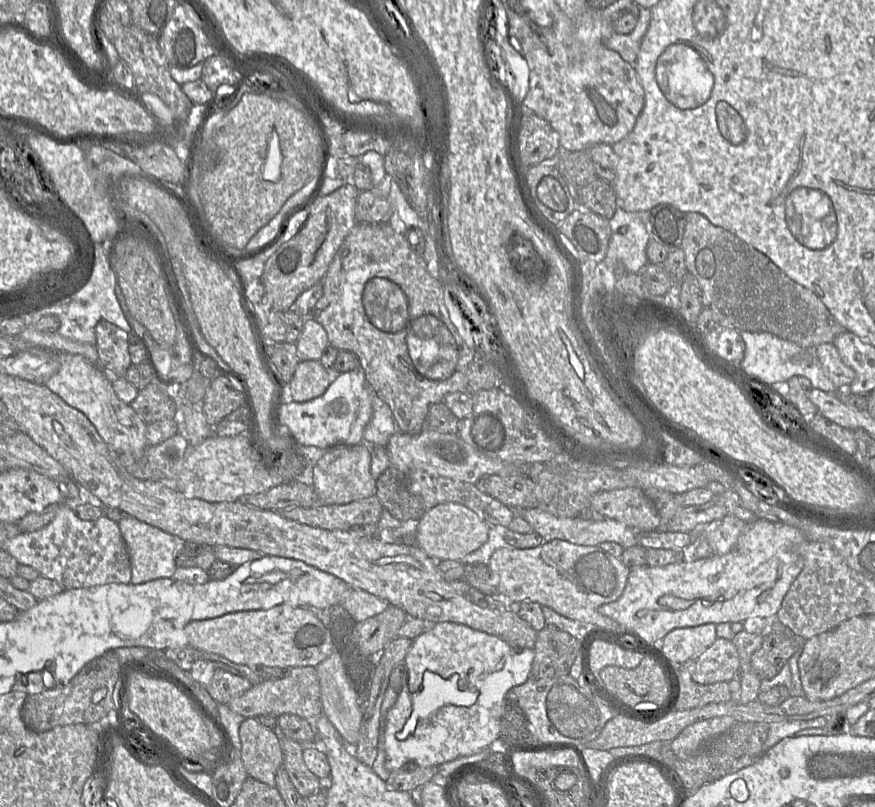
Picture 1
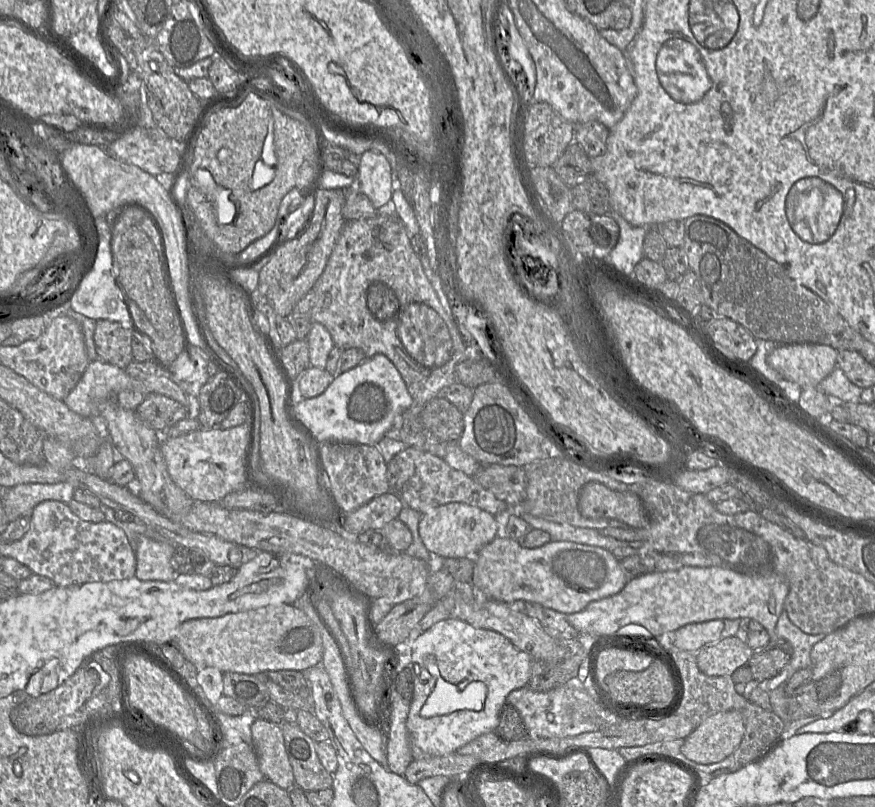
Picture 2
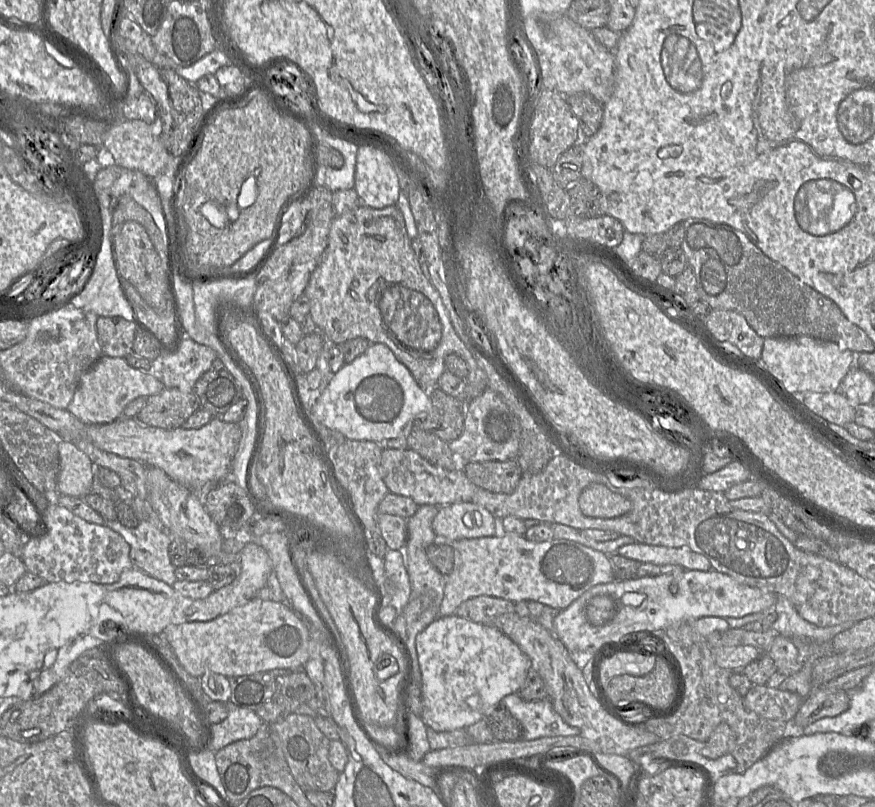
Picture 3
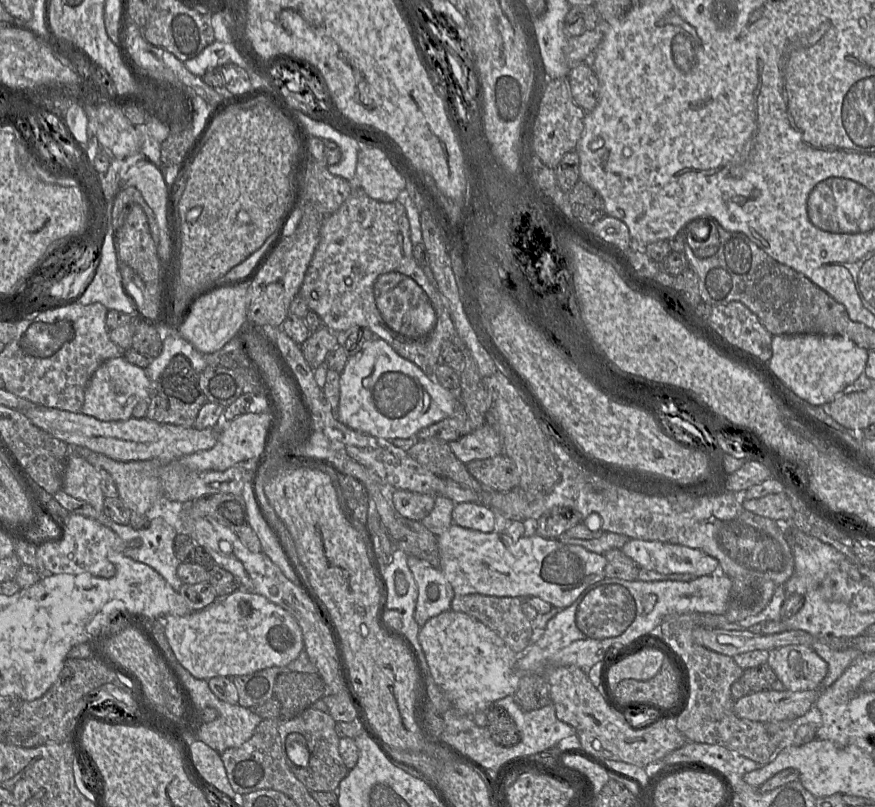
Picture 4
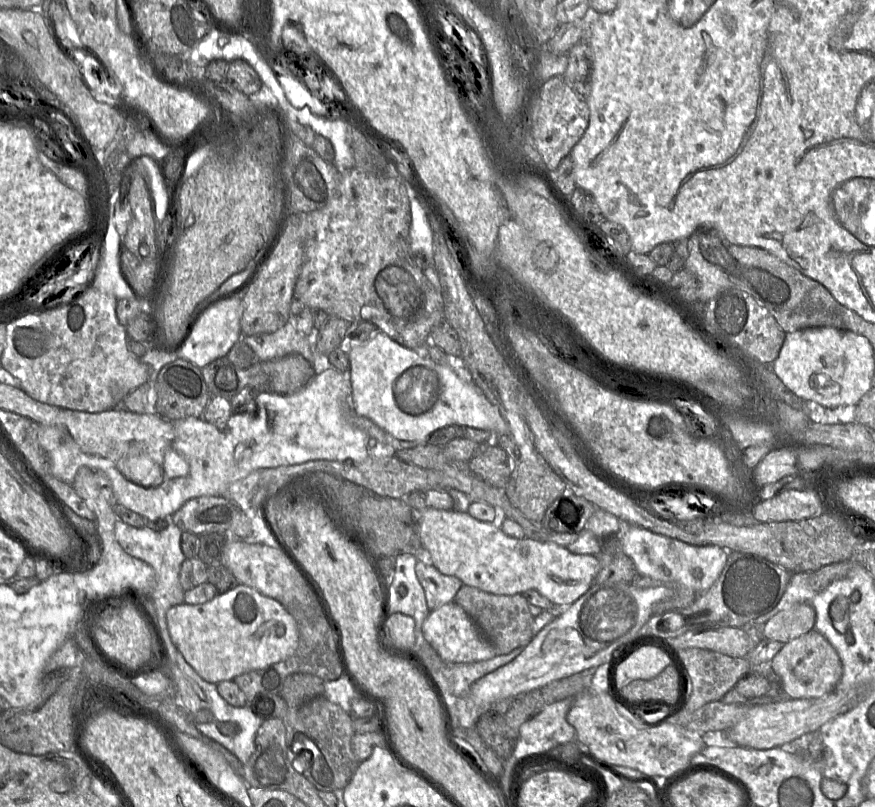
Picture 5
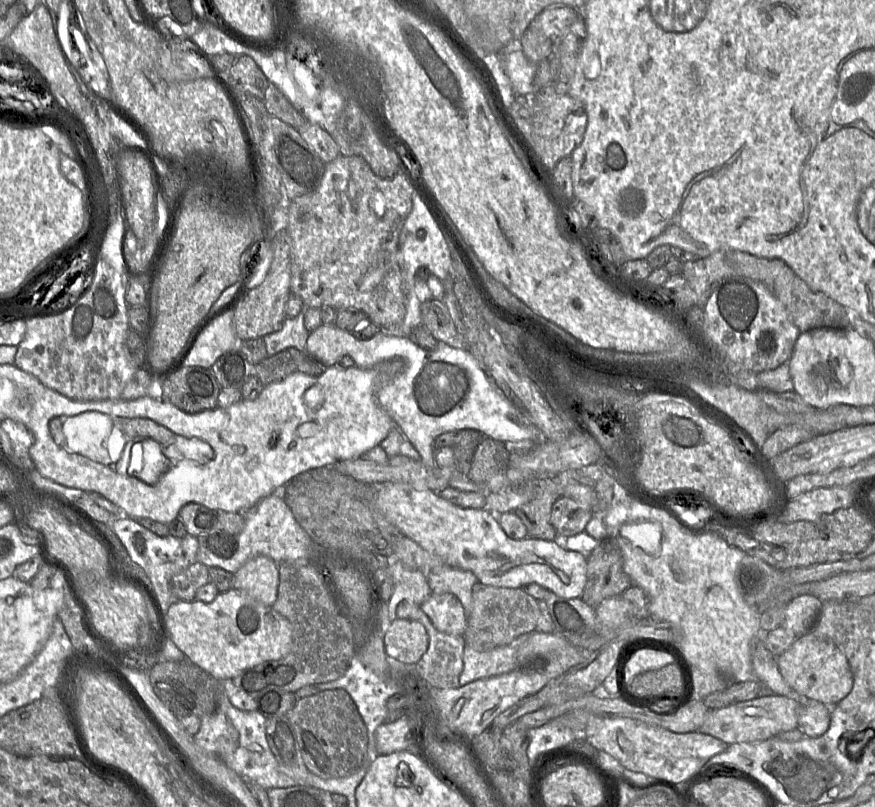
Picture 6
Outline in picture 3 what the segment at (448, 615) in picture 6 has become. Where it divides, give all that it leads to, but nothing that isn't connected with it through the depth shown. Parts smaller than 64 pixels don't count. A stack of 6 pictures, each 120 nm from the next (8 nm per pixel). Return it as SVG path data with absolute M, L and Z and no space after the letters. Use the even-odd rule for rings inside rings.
M455 614L430 623L416 636L415 645L422 674L422 720L437 732L467 728L489 716L505 696L520 691L531 669L530 658L499 629Z

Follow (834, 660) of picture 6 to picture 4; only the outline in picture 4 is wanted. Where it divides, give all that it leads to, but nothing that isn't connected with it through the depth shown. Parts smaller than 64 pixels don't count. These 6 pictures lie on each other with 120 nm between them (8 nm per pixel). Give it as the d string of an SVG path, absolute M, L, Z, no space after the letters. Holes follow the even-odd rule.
M786 645L771 651L768 662L786 690L818 689L828 665L811 646Z

